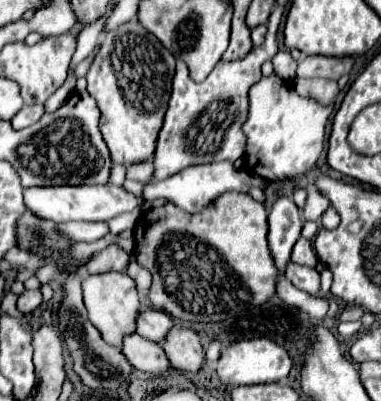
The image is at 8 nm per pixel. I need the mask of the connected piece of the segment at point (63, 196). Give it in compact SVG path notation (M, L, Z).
M111 182L107 184L81 184L81 186L47 186L47 188L27 188L23 192L27 208L35 212L37 216L45 220L53 220L57 224L61 222L107 222L117 214L131 212L139 206L139 198L135 198L131 192L127 192L123 186L115 186Z

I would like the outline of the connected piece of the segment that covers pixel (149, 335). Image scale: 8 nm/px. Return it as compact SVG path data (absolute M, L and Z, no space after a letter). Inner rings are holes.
M141 308L139 320L137 320L137 334L141 334L147 340L159 342L165 338L169 328L173 326L173 320L167 312L155 310L155 308Z

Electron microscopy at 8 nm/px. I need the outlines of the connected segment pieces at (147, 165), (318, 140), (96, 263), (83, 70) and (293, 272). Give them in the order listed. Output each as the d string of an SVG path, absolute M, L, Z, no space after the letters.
M145 160L143 164L131 164L131 168L127 168L127 178L131 178L131 180L151 182L151 174L153 174L151 160Z
M277 74L255 82L249 90L249 114L243 122L243 134L247 136L245 160L249 172L275 184L299 184L317 168L333 106L335 102L325 106L315 98L299 96L295 88Z
M109 244L105 250L95 252L87 262L85 262L85 270L89 274L101 274L101 272L109 272L109 270L125 270L125 266L129 264L129 254L117 246L117 244Z
M98 42L93 52L73 69L73 73L77 79L80 77L84 77L86 73L88 72L93 56L95 56L95 54L97 53L97 50L99 50L100 44L101 42Z
M289 262L285 274L293 282L295 288L307 292L309 296L317 296L319 294L319 272L315 268L297 266L297 264Z

